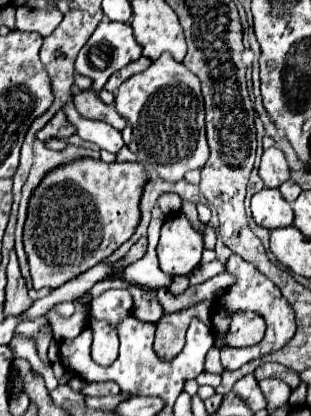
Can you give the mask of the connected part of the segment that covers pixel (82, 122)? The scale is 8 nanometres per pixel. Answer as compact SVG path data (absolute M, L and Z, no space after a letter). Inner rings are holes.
M67 102L67 106L63 106L63 112L67 114L69 122L77 128L77 134L81 136L81 140L87 140L87 142L93 142L97 144L101 150L107 150L107 152L117 152L119 148L125 146L123 138L121 138L121 132L115 130L113 126L107 126L107 122L99 122L99 120L87 120L87 118L81 118L77 114L77 110L73 108L73 102Z

